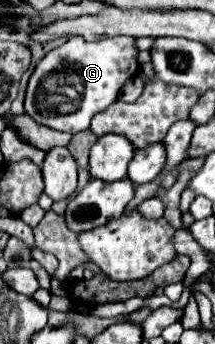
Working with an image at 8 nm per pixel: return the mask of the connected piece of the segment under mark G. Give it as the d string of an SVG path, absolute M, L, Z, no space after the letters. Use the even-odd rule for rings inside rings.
M71 36L65 44L53 48L33 70L27 86L25 112L53 130L81 132L87 130L97 112L107 110L117 98L127 80L139 74L135 46L137 38L113 36L99 42L87 42L81 36Z

